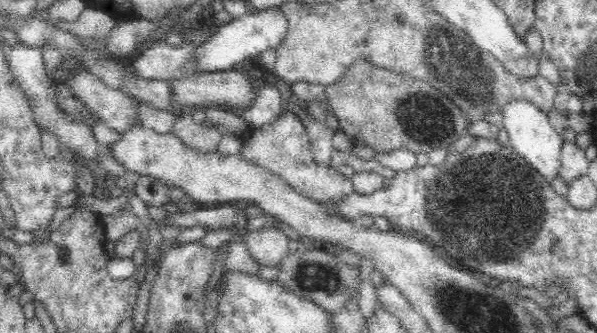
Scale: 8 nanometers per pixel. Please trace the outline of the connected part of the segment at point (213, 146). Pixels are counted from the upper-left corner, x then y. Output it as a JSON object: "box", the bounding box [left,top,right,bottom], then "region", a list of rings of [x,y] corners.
{"box":[171,115,221,153],"region":[[[190,115],[178,117],[171,132],[186,145],[194,148],[194,151],[202,153],[218,151],[221,141],[221,132],[215,126],[205,128],[197,124]]]}

